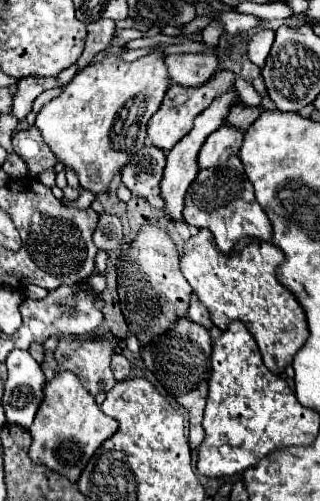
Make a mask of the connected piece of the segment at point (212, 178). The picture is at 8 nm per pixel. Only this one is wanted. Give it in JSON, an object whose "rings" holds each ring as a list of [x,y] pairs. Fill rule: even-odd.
{"rings":[[[231,156],[225,166],[199,170],[195,182],[187,190],[183,218],[191,226],[209,228],[215,236],[215,244],[223,252],[229,252],[245,236],[259,240],[273,240],[271,220],[267,218],[261,204],[255,200],[253,184],[245,176],[243,162],[239,160],[239,156]]]}

